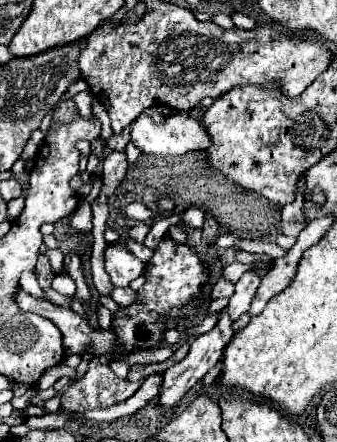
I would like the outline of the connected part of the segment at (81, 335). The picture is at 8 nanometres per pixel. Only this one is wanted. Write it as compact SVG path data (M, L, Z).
M22 289L16 293L16 303L22 311L30 311L36 315L46 317L52 321L60 333L62 333L62 345L66 353L116 353L118 345L112 331L104 329L92 329L86 319L82 319L78 313L74 313L68 307L58 307L50 303L48 299L36 299Z

